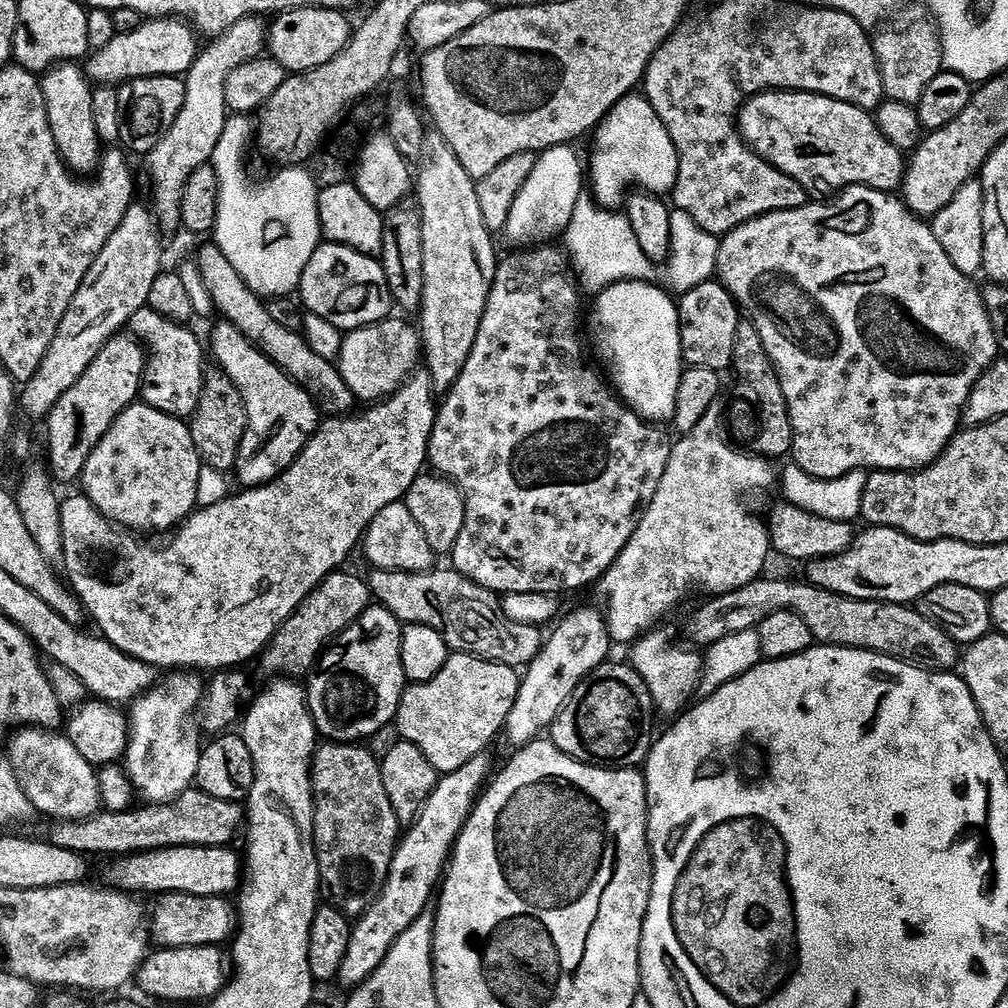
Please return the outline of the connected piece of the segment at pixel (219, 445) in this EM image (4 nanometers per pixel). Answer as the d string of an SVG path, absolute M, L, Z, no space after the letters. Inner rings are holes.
M213 370L207 373L204 393L198 410L190 418L190 427L201 461L214 470L231 473L236 467L238 454L244 447L244 438L248 435L248 415L246 402L242 402L242 394L238 394L238 386L230 382L225 372Z

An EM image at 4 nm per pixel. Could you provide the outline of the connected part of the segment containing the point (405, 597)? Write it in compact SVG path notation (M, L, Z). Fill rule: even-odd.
M381 568L369 571L366 579L368 581L368 589L372 591L373 601L379 607L388 608L390 614L394 614L400 619L401 625L407 626L409 624L417 624L418 626L430 626L430 630L438 630L438 634L442 634L442 638L448 643L449 649L453 653L466 652L470 656L477 656L483 660L489 660L495 664L501 664L502 666L510 666L517 670L523 669L526 664L526 656L524 660L524 636L526 636L525 629L513 627L508 623L508 620L504 616L504 611L500 609L501 597L497 593L492 592L488 588L478 586L473 580L468 580L461 572L455 570L447 570L448 572L436 572L437 570L429 570L427 572L391 572L390 570L382 570Z

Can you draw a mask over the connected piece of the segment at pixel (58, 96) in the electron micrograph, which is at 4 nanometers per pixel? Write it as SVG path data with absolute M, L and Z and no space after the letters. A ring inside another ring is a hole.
M79 63L58 64L43 73L40 89L46 102L46 114L50 122L50 134L58 146L64 163L76 174L93 173L100 163L102 141L98 126L94 122L94 102L92 101L93 85L85 69Z

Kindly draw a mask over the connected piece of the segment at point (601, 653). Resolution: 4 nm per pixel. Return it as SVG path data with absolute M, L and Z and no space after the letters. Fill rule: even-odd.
M595 615L572 616L562 621L545 642L544 652L538 653L533 660L531 657L520 682L514 710L510 710L508 715L506 737L510 743L515 746L530 744L543 733L540 732L543 728L544 731L551 729L556 716L564 709L564 704L574 694L576 687L599 664L609 659L608 651L613 651L614 645L608 636L603 615Z

